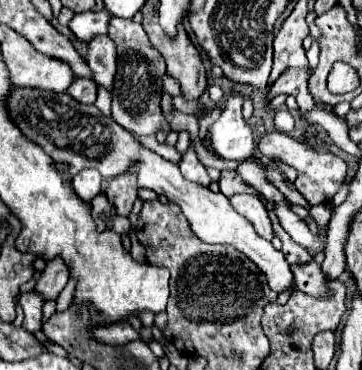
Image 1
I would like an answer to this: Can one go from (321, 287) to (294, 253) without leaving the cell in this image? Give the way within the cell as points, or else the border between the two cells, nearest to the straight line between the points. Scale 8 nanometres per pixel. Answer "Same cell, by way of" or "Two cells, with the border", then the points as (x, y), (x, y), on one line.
Two cells, with the border (291, 265), (309, 263), (310, 260), (314, 259)

